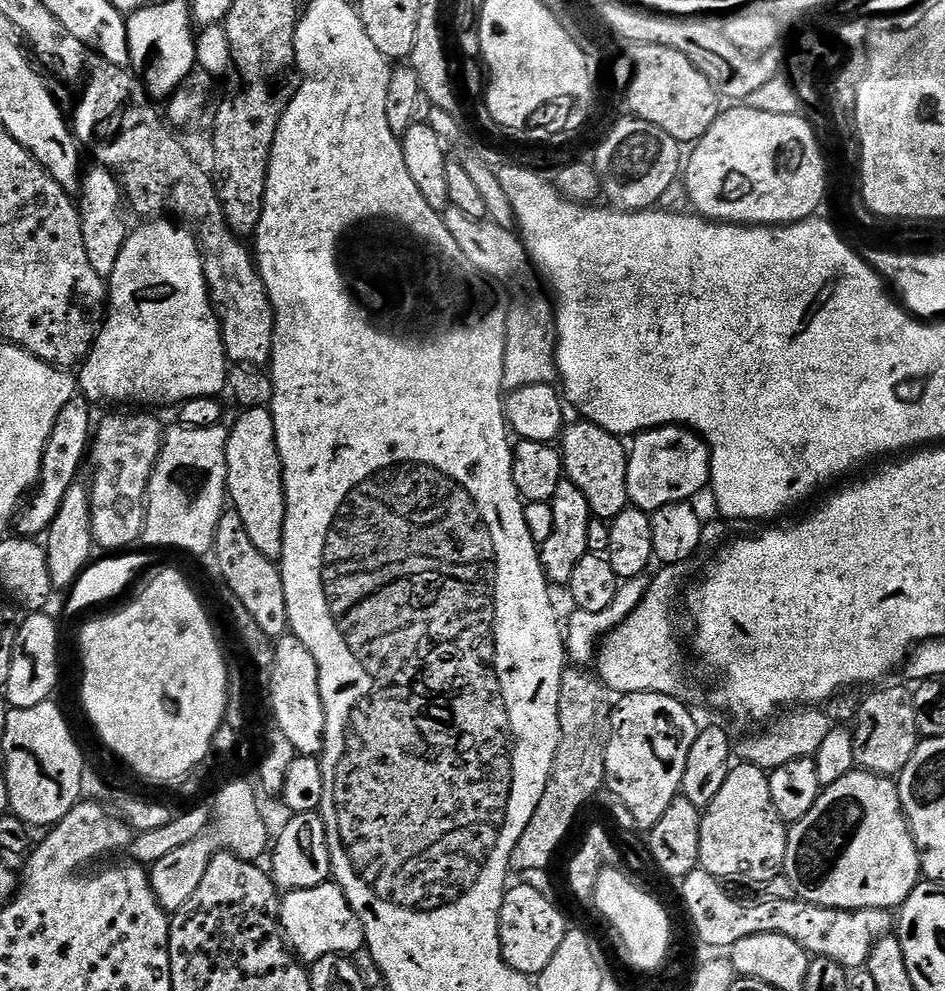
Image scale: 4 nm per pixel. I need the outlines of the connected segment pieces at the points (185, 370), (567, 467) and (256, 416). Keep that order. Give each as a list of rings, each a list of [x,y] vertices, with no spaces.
[[[156,218],[151,222],[144,222],[140,229],[133,231],[128,239],[124,241],[124,249],[118,254],[118,260],[115,262],[114,270],[108,277],[108,291],[106,300],[106,315],[103,326],[100,328],[99,336],[95,340],[95,346],[91,348],[90,355],[79,367],[76,376],[77,387],[81,395],[87,397],[89,403],[116,404],[112,406],[124,406],[126,402],[140,402],[142,406],[158,406],[168,400],[168,380],[176,380],[176,392],[180,395],[181,401],[193,400],[199,396],[219,397],[220,391],[225,391],[228,383],[228,374],[230,371],[230,361],[228,355],[224,352],[224,339],[220,329],[220,317],[217,316],[212,297],[208,290],[208,283],[204,277],[204,257],[200,255],[200,245],[197,237],[192,236],[184,228],[179,228],[176,224],[171,224],[171,219]]]
[[[581,419],[579,423],[569,423],[563,429],[564,475],[574,482],[574,486],[578,486],[578,490],[582,490],[582,494],[586,494],[593,517],[610,522],[630,504],[626,486],[629,449],[621,437],[602,430],[602,426],[586,419]]]
[[[250,408],[239,413],[236,425],[231,425],[228,433],[228,449],[226,450],[226,462],[228,463],[228,500],[231,507],[238,510],[243,524],[253,540],[254,546],[267,560],[279,561],[282,554],[282,542],[284,541],[284,527],[286,526],[286,510],[288,503],[284,497],[284,467],[278,454],[276,445],[276,431],[274,430],[274,418],[268,408]]]

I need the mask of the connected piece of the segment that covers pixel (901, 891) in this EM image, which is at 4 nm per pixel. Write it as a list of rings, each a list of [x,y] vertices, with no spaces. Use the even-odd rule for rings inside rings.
[[[853,770],[821,791],[810,813],[796,821],[788,833],[784,859],[785,875],[794,885],[799,899],[810,904],[853,912],[867,908],[896,910],[921,883],[920,855],[904,817],[900,790],[895,779],[873,772]]]

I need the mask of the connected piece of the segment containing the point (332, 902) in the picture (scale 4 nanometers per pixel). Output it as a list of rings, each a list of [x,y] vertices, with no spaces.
[[[334,882],[310,886],[310,890],[285,892],[280,897],[283,939],[305,965],[317,964],[323,956],[352,956],[365,947],[364,927],[354,914],[346,894]]]

